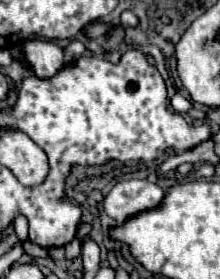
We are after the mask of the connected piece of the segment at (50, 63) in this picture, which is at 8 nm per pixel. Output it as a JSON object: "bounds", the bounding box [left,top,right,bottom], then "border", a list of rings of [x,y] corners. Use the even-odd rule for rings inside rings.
{"bounds":[22,39,64,77],"border":[[[30,39],[22,43],[22,53],[26,63],[32,67],[36,77],[52,77],[64,65],[64,51],[44,39]]]}

